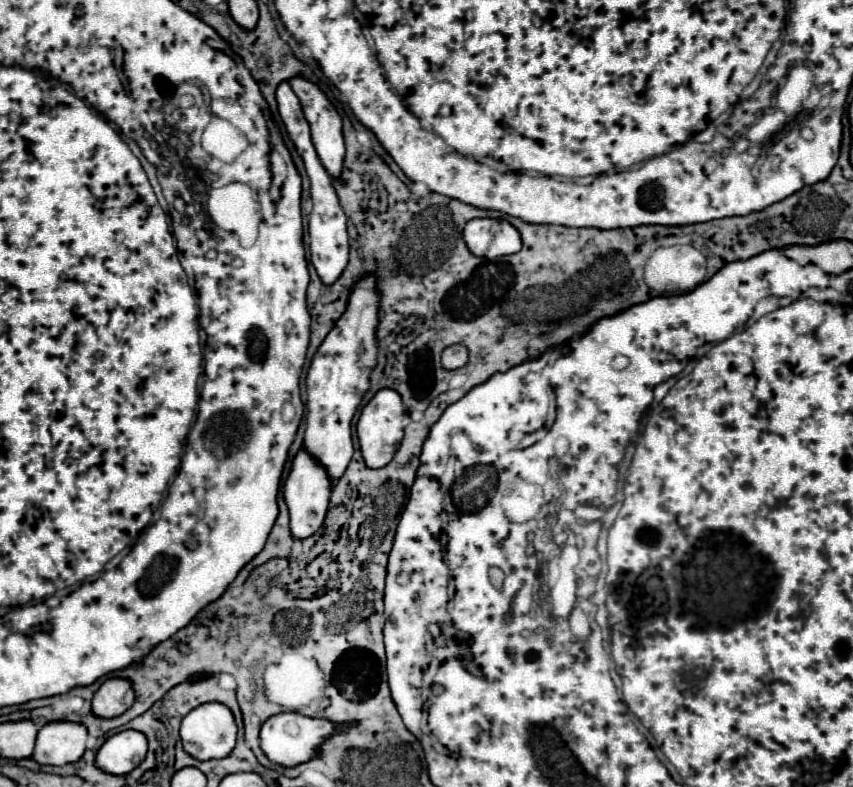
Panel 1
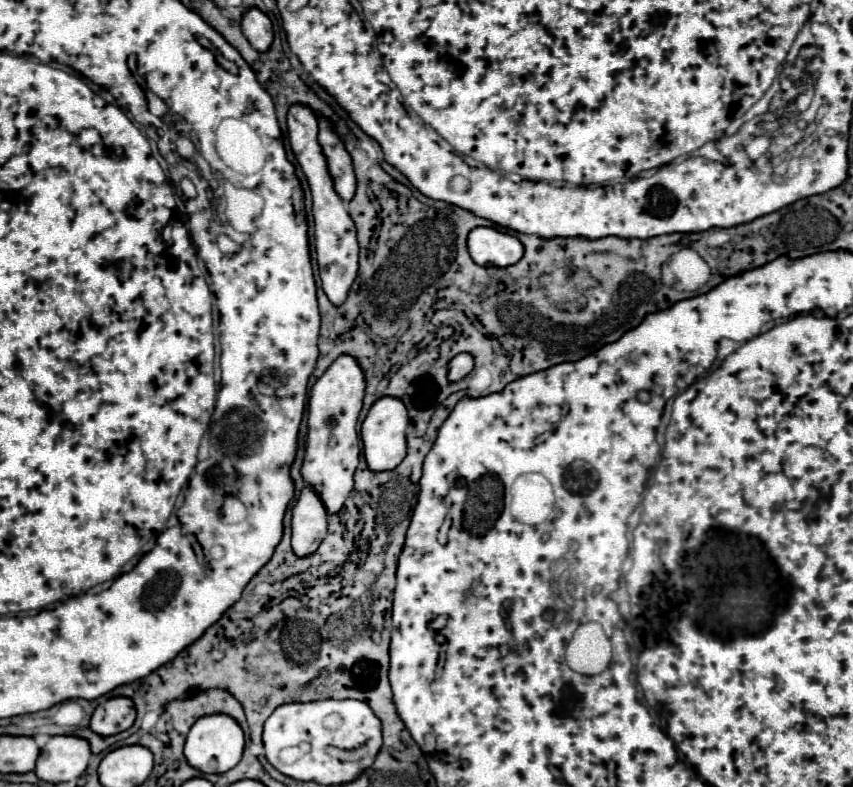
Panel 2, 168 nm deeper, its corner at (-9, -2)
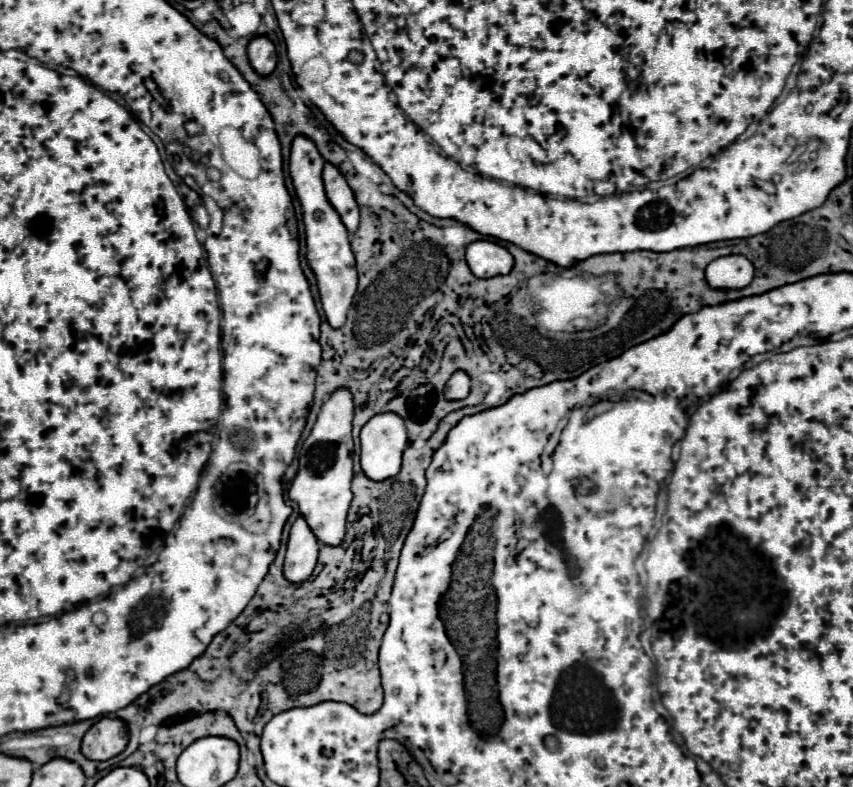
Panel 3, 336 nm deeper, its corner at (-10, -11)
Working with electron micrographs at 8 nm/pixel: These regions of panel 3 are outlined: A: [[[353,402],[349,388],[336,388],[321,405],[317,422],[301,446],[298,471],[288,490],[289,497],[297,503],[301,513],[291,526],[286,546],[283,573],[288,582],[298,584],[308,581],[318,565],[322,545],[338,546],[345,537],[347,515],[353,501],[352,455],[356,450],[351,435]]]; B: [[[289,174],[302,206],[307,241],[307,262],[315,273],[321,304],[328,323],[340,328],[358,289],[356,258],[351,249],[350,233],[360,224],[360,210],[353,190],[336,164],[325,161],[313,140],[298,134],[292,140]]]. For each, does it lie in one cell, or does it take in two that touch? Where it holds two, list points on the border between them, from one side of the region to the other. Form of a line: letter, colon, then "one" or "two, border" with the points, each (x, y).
A: two, border (302, 515), (312, 533), (322, 544)
B: two, border (325, 161), (321, 171), (324, 194), (338, 213), (342, 223), (350, 232)

